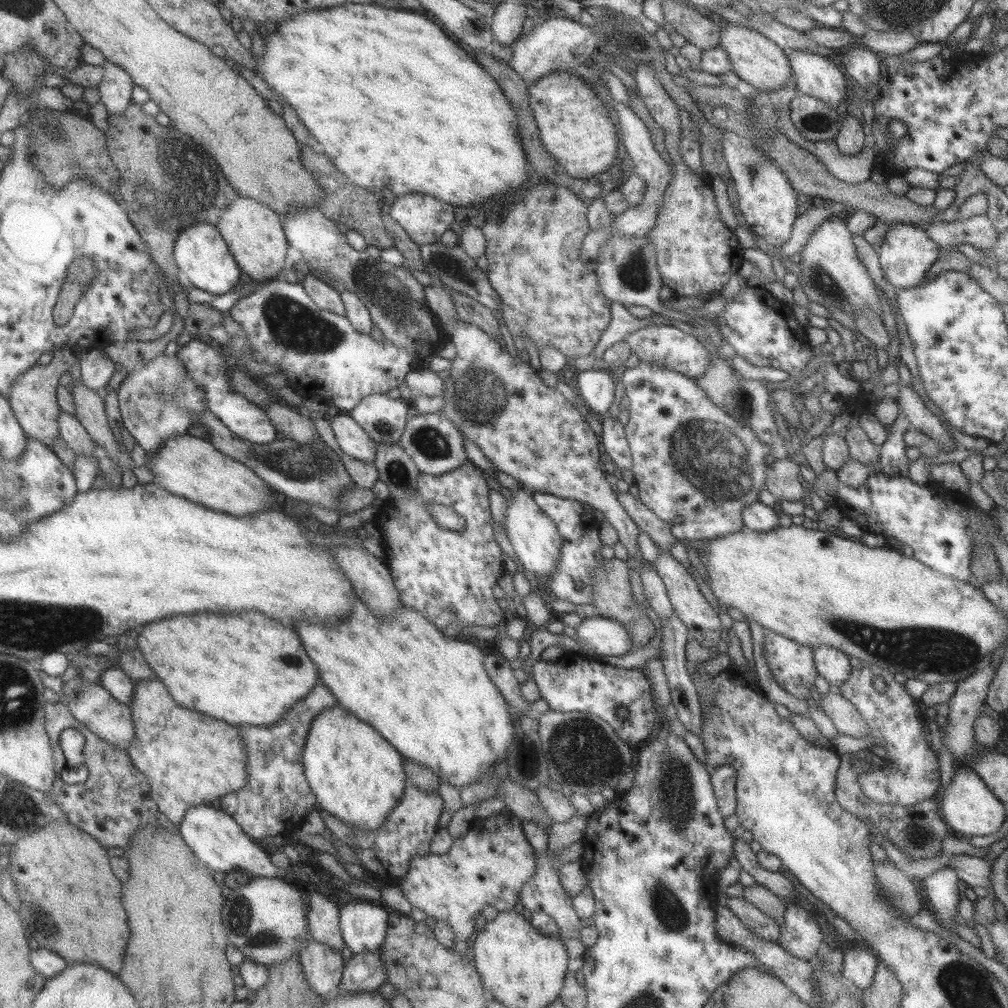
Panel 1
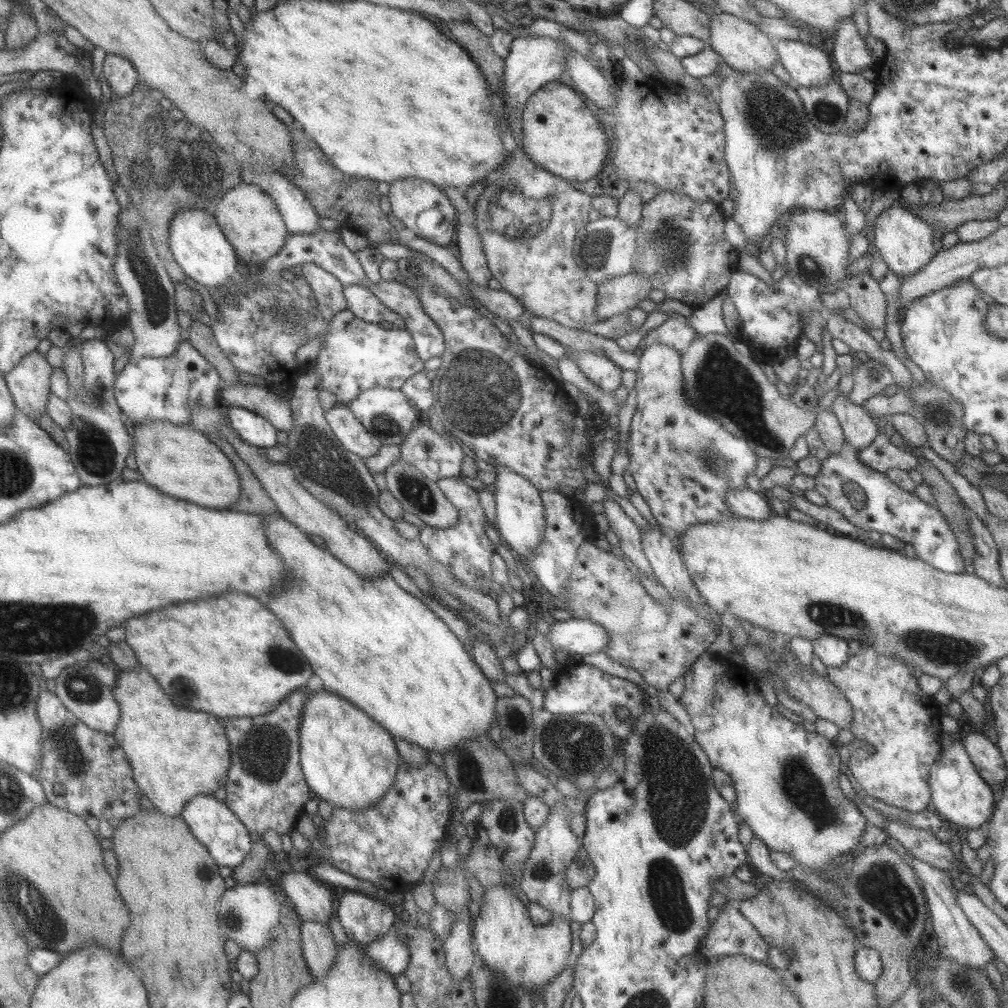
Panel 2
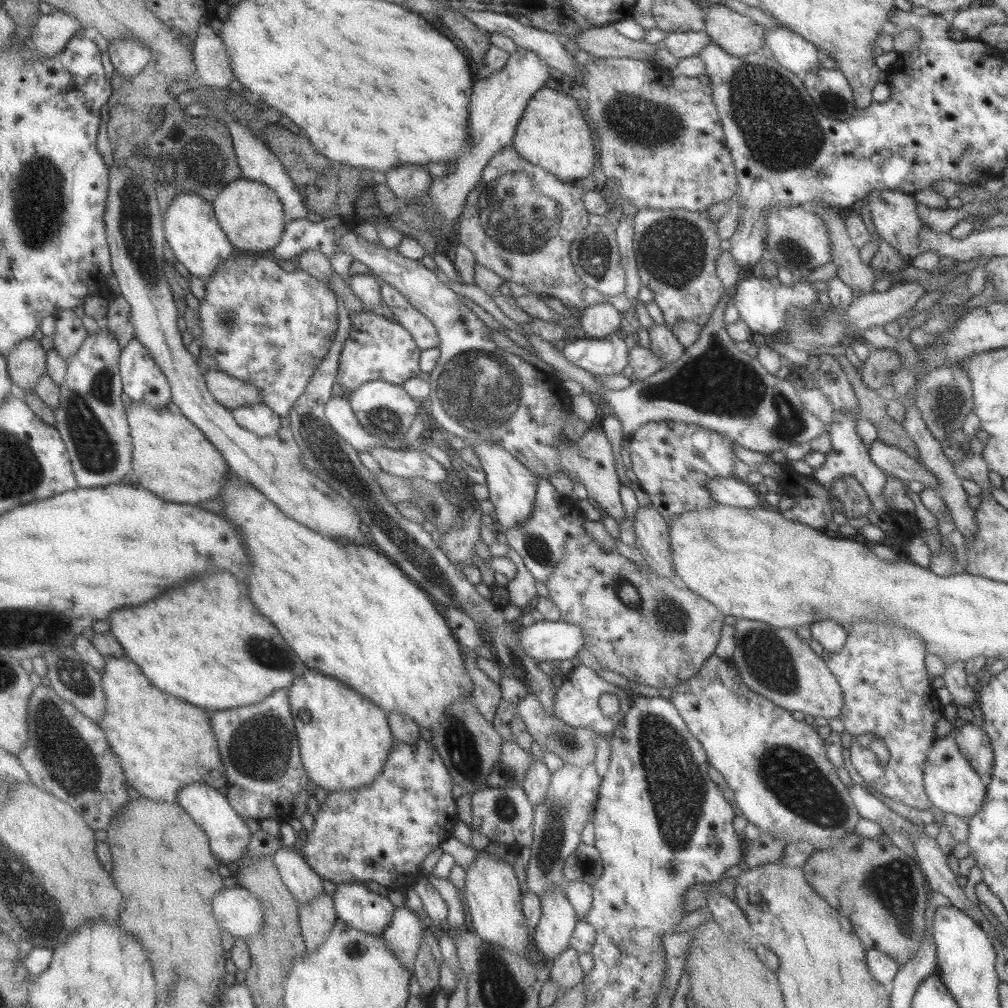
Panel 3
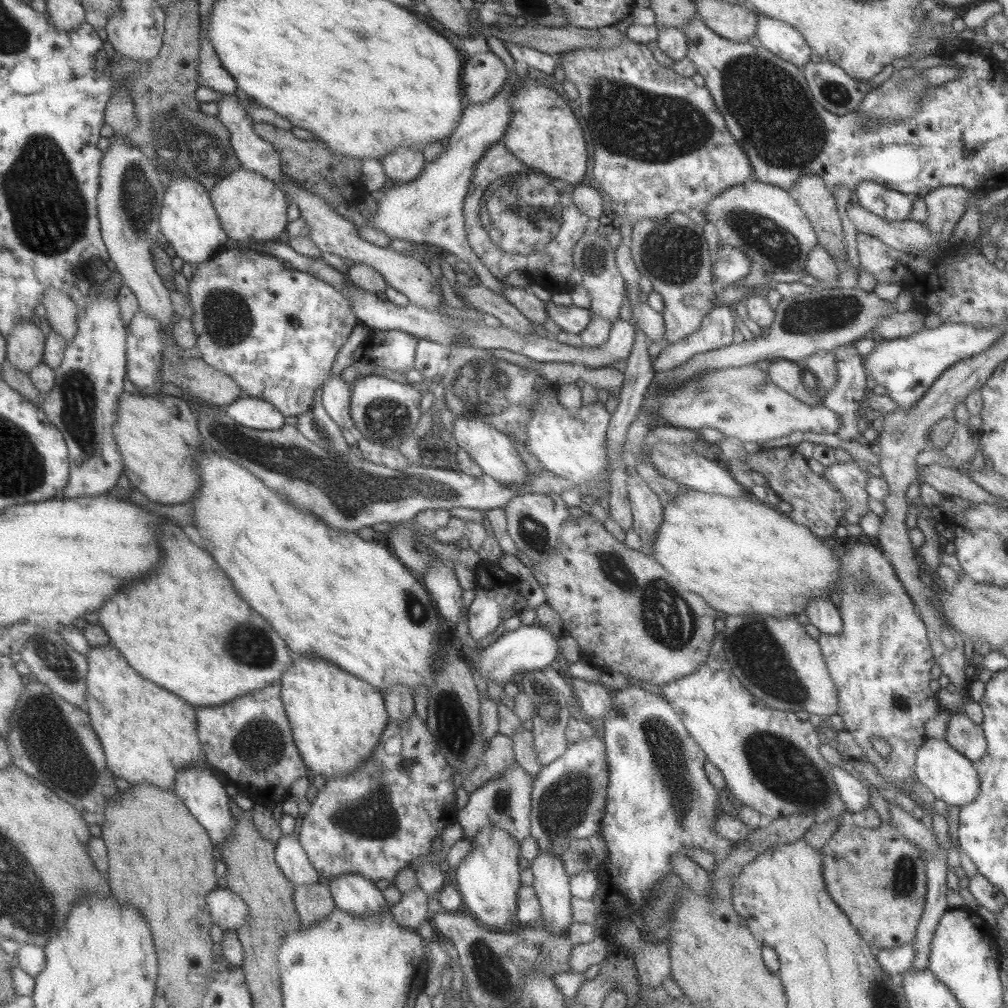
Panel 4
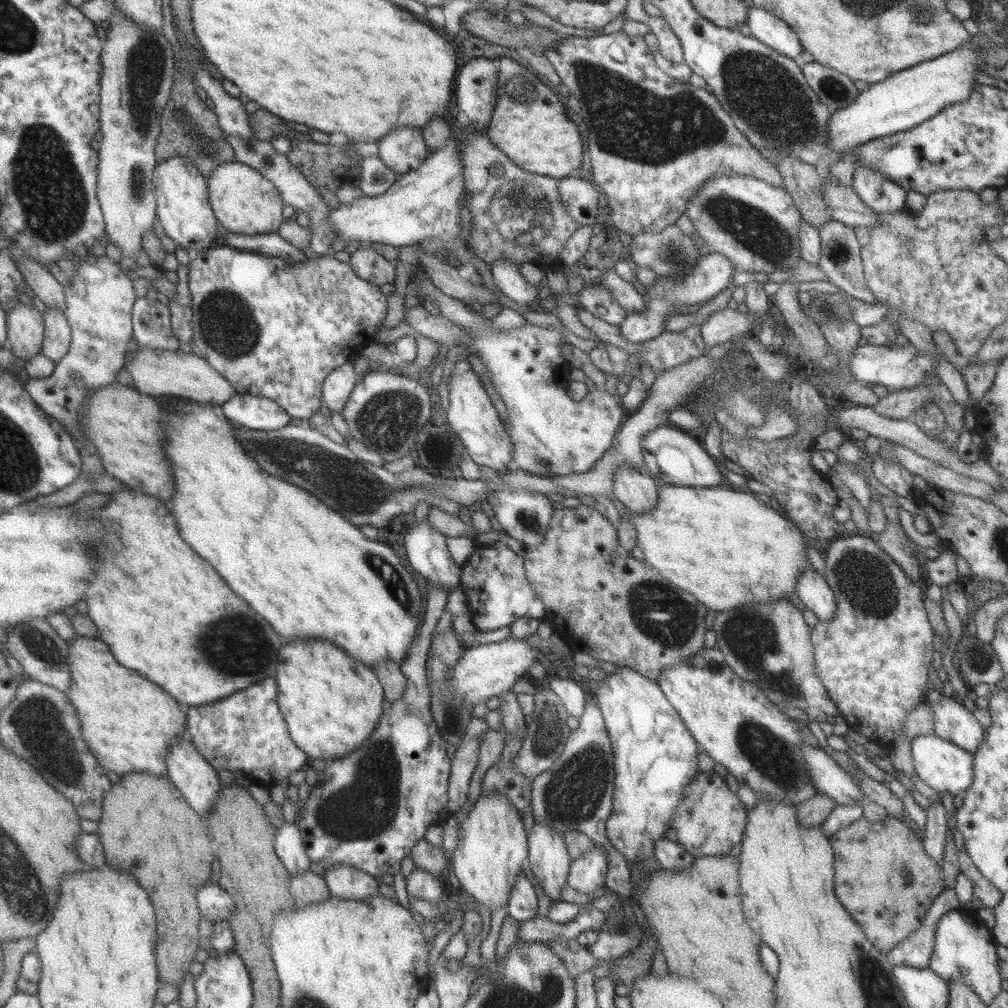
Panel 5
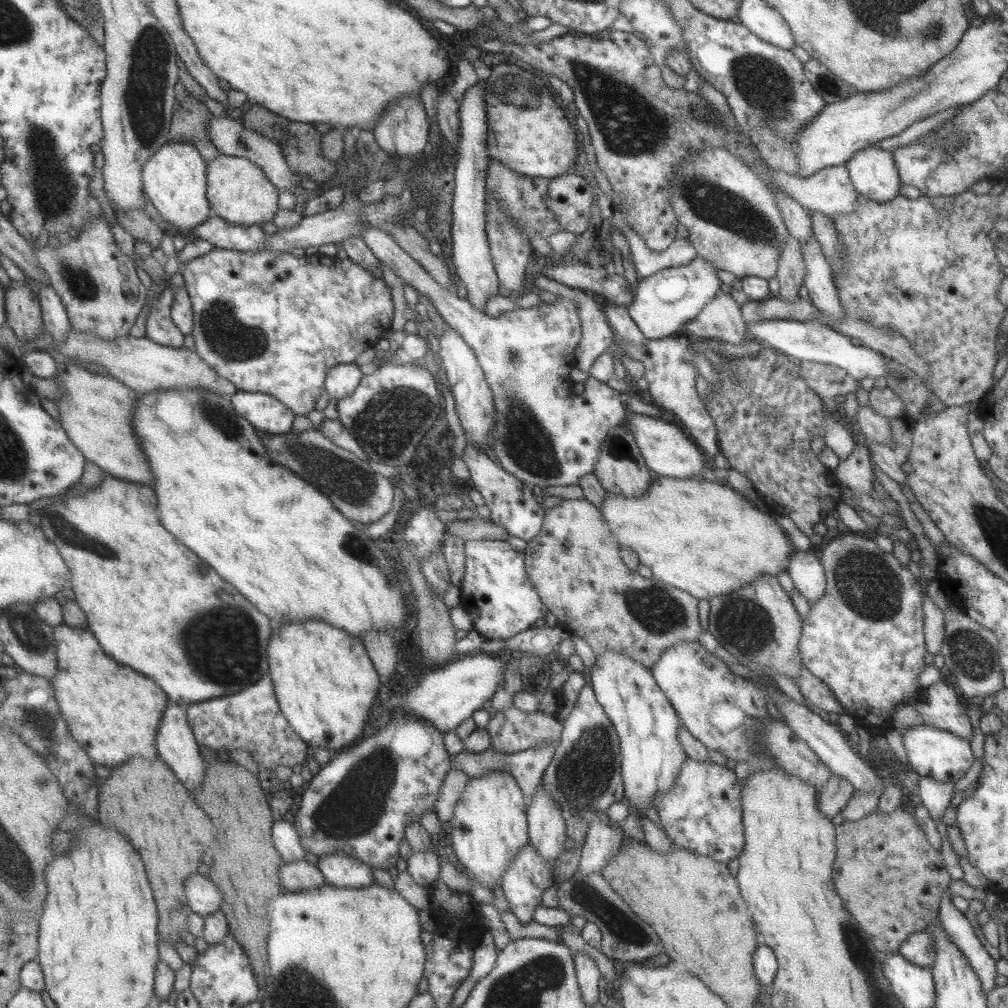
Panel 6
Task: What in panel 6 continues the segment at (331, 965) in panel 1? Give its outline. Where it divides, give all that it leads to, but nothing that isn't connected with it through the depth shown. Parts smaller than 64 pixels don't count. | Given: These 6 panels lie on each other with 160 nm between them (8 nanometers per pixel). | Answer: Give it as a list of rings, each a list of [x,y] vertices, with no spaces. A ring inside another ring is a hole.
[[[304,859],[285,862],[278,868],[281,887],[288,892],[319,889],[325,884],[321,871]]]

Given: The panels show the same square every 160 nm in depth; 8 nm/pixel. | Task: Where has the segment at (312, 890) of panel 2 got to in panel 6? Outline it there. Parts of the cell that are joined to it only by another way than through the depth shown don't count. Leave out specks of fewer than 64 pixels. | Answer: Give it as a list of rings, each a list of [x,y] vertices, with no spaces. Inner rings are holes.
[[[275,820],[271,829],[272,843],[279,856],[285,862],[297,862],[303,859],[304,848],[299,842],[299,837],[293,823]]]

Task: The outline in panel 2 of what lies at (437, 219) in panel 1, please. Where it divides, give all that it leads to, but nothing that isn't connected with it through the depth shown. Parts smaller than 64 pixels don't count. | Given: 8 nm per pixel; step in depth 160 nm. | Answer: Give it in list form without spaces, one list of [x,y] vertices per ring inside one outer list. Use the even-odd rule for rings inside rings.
[[[404,178],[390,184],[388,198],[391,204],[390,209],[395,218],[403,224],[404,228],[412,231],[417,228],[415,226],[415,218],[417,218],[417,214],[421,210],[439,208],[443,212],[443,218],[449,222],[449,226],[445,230],[445,234],[439,236],[439,240],[436,243],[447,246],[449,238],[456,227],[456,210],[440,188],[433,186],[426,180]]]

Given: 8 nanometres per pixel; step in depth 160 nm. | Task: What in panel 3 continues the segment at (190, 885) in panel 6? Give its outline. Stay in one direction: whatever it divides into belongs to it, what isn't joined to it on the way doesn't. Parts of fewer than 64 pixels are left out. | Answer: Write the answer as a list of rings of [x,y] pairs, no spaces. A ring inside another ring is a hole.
[[[236,886],[235,888],[227,888],[227,890],[217,892],[213,896],[211,908],[213,908],[213,916],[215,916],[217,924],[221,926],[220,930],[228,932],[234,939],[245,940],[249,939],[253,934],[262,932],[263,908],[261,908],[261,902],[244,888]]]

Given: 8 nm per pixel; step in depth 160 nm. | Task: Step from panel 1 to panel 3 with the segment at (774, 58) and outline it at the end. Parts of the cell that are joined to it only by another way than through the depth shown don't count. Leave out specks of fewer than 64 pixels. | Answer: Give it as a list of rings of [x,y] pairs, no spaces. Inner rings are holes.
[[[725,5],[708,7],[704,31],[709,35],[710,42],[723,48],[731,57],[758,53],[764,45],[764,28]]]

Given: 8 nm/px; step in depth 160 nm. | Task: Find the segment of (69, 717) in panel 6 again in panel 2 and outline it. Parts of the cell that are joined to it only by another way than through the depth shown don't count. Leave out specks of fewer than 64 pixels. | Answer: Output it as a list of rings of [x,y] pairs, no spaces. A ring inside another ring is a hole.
[[[109,659],[117,679],[111,688],[119,705],[119,722],[112,733],[120,744],[132,768],[133,780],[153,804],[165,816],[180,816],[185,803],[198,794],[213,794],[226,783],[230,767],[229,741],[224,722],[208,712],[189,710],[173,703],[160,684],[147,671],[138,666],[135,669],[117,669]]]

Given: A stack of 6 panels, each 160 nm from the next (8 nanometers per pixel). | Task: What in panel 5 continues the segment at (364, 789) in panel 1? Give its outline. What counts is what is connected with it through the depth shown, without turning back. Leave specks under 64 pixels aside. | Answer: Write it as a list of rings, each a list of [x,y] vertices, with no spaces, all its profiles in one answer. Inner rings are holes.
[[[323,638],[293,640],[279,648],[279,658],[275,661],[273,677],[277,685],[276,699],[293,744],[308,756],[310,762],[317,758],[325,762],[337,760],[357,750],[369,738],[383,710],[384,692],[374,671]]]

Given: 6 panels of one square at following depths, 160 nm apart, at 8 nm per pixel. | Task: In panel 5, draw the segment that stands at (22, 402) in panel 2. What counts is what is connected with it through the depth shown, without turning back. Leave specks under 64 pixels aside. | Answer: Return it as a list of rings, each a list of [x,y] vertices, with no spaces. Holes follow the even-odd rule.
[[[20,302],[6,313],[6,347],[12,358],[27,361],[40,353],[44,333],[41,313]]]

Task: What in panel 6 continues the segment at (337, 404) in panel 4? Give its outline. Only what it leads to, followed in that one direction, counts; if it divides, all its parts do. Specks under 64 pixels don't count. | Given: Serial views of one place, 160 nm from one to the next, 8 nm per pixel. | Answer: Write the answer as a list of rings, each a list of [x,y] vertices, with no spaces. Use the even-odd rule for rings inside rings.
[[[353,362],[336,364],[327,371],[324,378],[324,390],[329,399],[339,401],[354,391],[362,377],[361,370]]]

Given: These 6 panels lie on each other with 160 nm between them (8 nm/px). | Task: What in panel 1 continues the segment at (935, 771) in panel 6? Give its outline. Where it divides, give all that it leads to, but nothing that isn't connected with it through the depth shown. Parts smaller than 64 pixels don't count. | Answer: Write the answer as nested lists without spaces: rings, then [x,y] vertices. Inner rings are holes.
[[[959,764],[957,771],[953,769],[953,781],[948,789],[940,788],[938,791],[939,813],[943,820],[958,836],[987,836],[1001,828],[1004,821],[1005,809],[1001,801],[983,784],[969,765]]]

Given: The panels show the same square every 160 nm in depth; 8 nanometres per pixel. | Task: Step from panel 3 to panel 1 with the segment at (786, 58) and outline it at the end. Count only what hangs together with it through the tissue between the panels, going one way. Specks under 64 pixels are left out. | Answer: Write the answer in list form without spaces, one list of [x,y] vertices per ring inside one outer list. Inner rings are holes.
[[[785,50],[798,94],[812,96],[829,108],[836,108],[845,98],[845,76],[827,57]]]

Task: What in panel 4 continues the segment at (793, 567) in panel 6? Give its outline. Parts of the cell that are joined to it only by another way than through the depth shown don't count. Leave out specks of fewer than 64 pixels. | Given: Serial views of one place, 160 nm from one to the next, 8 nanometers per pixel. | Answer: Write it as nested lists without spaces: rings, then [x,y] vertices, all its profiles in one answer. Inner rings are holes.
[[[828,596],[812,598],[804,610],[808,624],[812,624],[820,633],[833,636],[842,629],[840,611],[831,603]]]

